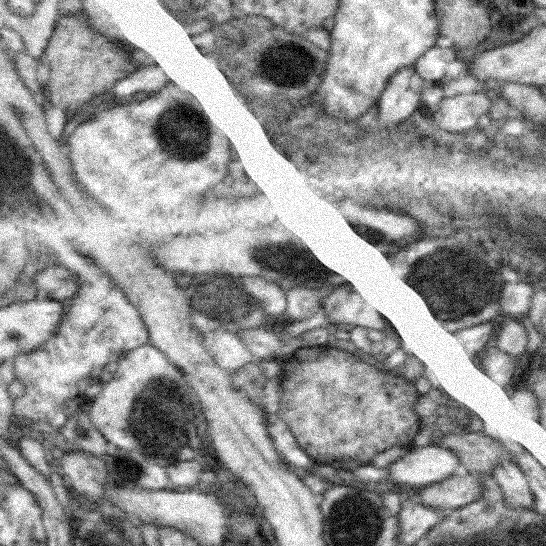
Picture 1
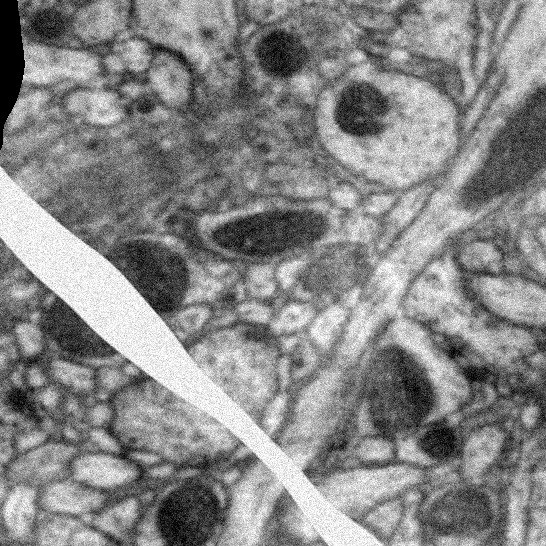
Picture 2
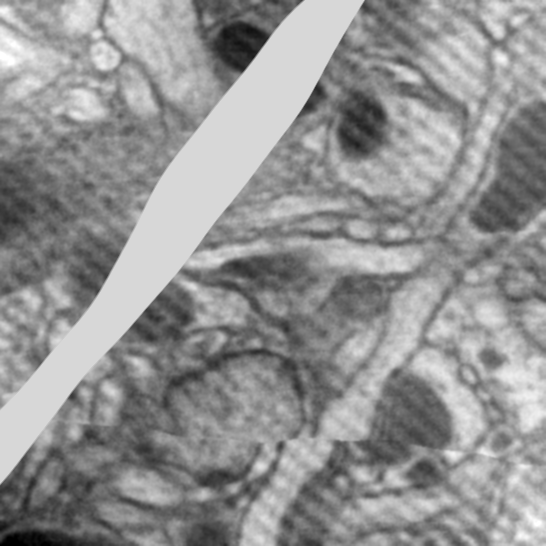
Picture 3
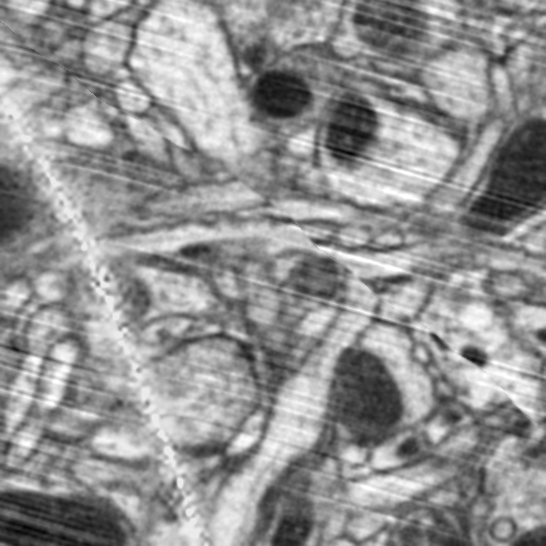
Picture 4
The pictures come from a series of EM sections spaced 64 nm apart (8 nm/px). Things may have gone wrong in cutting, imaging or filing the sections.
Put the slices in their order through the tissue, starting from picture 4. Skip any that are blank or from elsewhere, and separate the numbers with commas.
4, 3, 1, 2

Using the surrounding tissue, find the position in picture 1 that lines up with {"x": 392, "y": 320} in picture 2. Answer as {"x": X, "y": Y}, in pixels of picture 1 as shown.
{"x": 160, "y": 351}

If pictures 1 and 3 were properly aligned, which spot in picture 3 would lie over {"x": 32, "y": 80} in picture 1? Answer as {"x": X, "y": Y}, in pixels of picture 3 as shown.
{"x": 498, "y": 63}

